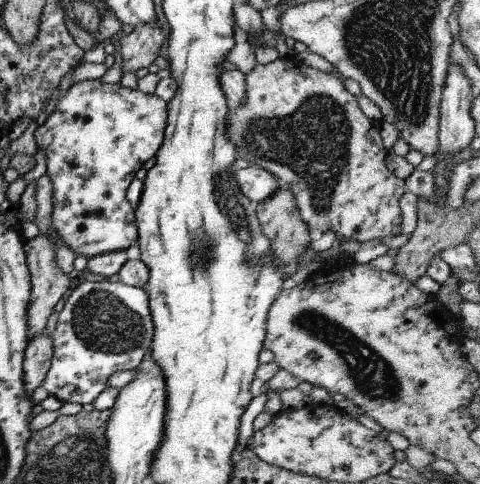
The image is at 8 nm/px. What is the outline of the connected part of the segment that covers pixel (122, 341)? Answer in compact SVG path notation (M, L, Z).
M109 280L80 283L65 301L57 314L55 328L51 335L53 354L49 360L49 370L45 373L41 386L48 395L62 403L91 404L107 386L113 372L135 369L143 360L143 354L150 349L154 326L148 307L148 294L144 288L127 286Z

